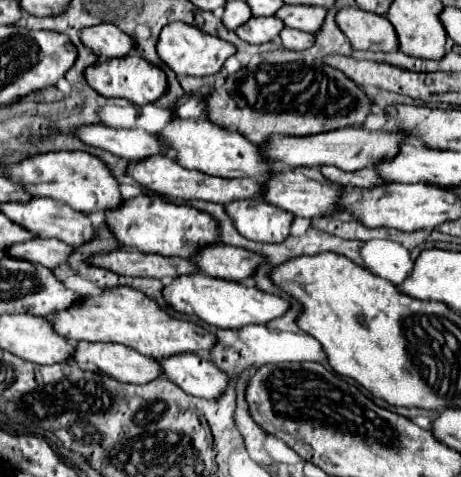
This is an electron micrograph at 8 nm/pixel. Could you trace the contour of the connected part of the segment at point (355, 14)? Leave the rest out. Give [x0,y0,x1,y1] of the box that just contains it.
[336,7,398,51]

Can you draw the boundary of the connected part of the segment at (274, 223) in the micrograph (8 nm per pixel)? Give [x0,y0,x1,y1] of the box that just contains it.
[226,199,294,243]

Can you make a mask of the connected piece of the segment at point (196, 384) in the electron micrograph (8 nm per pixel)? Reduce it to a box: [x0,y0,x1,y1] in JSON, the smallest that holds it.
[160,355,226,399]

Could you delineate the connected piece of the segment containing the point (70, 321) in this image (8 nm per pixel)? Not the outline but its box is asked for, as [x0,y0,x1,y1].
[48,287,216,359]

